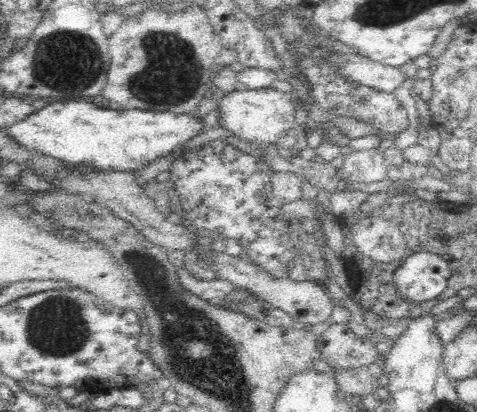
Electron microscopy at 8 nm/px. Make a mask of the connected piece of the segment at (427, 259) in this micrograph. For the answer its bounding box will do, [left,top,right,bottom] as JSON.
[393,252,453,307]

